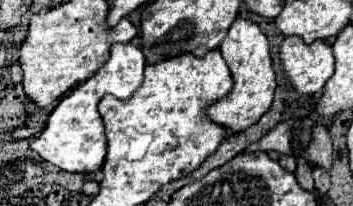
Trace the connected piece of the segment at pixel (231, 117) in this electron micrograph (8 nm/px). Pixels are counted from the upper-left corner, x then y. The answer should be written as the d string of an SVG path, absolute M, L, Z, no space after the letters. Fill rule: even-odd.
M238 18L226 38L220 44L220 54L224 56L232 78L234 78L234 86L230 90L230 94L218 102L214 102L206 114L212 122L220 124L222 128L226 128L230 134L246 130L250 126L254 126L262 114L270 108L272 98L274 98L274 90L276 90L276 78L274 78L274 70L272 70L272 60L270 60L270 50L268 50L268 40L262 34L260 26L256 26L250 20Z

